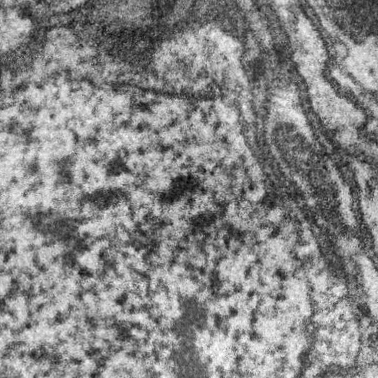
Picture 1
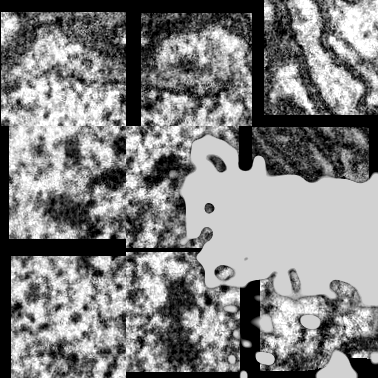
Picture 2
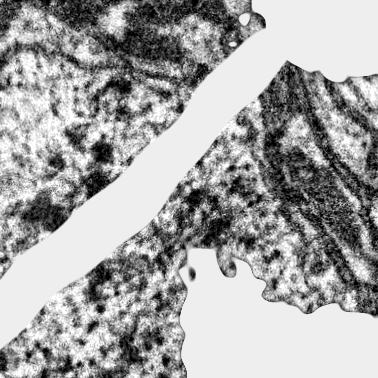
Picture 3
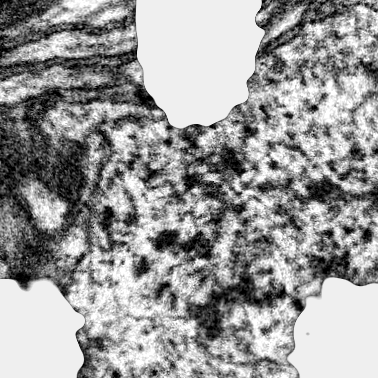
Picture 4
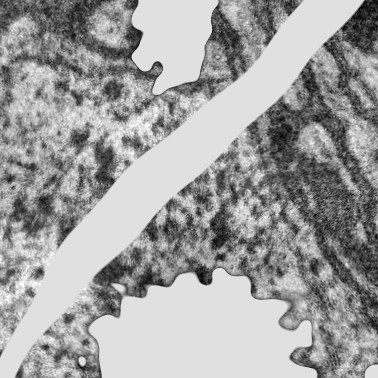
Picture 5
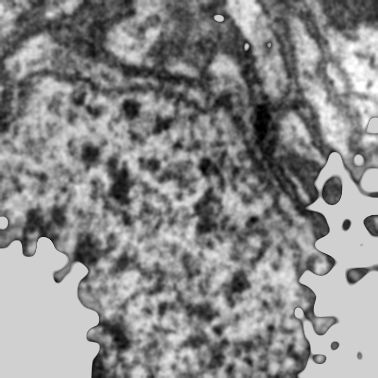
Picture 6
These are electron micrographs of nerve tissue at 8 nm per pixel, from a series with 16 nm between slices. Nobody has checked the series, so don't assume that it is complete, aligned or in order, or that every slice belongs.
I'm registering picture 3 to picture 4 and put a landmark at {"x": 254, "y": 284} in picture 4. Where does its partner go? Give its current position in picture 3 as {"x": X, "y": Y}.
{"x": 105, "y": 282}

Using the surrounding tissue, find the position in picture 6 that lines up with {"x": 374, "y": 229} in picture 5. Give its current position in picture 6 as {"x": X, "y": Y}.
{"x": 374, "y": 226}

